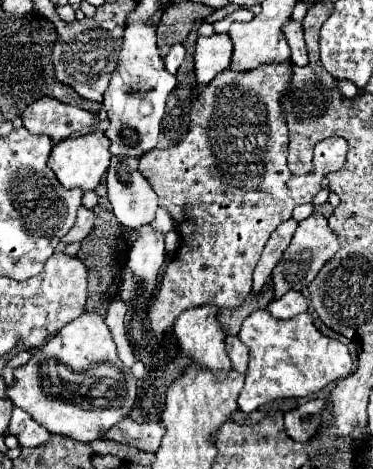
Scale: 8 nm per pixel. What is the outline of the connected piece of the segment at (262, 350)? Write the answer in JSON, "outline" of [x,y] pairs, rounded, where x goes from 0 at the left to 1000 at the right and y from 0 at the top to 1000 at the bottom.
{"outline":[[[684,661],[646,695],[641,704],[641,721],[651,733],[668,738],[668,785],[662,785],[662,806],[657,806],[657,823],[635,849],[635,861],[651,878],[678,878],[689,874],[689,866],[716,861],[727,853],[743,849],[812,849],[828,844],[839,836],[855,836],[861,827],[871,827],[882,814],[909,810],[936,802],[946,768],[941,755],[930,746],[930,738],[909,725],[893,725],[871,712],[861,712],[834,682],[828,665],[796,670],[791,678],[775,682],[743,682],[721,670],[721,661]]]}

